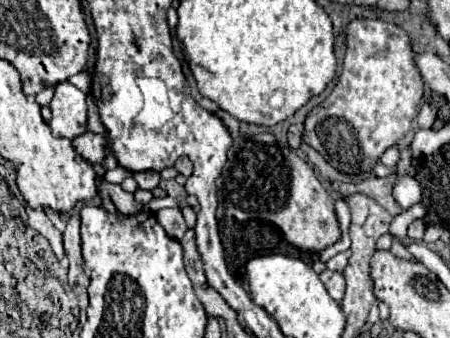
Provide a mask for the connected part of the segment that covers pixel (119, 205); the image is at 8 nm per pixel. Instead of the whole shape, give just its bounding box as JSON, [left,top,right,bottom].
[99,180,143,216]

